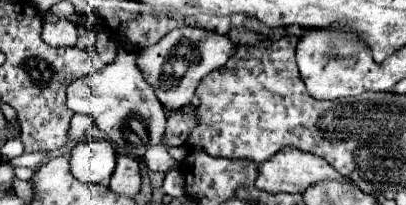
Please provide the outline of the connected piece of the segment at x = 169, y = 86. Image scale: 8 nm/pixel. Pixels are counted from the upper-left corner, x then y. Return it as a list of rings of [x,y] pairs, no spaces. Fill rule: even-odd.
[[[181,28],[169,32],[151,48],[145,48],[137,58],[137,66],[145,76],[145,80],[153,86],[155,96],[165,108],[165,112],[173,112],[177,108],[191,104],[199,78],[223,66],[231,50],[235,50],[235,44],[229,40],[229,36],[221,36],[217,32],[199,30],[199,28]]]

